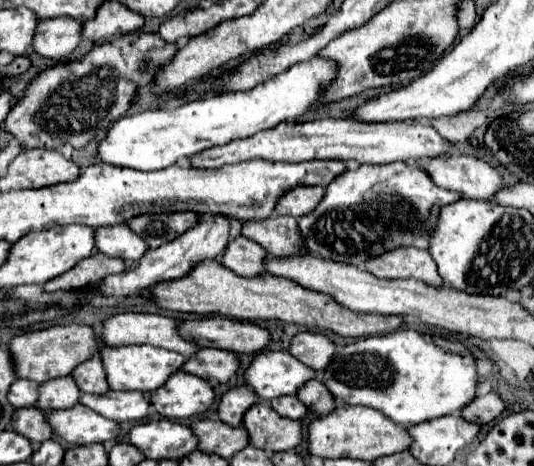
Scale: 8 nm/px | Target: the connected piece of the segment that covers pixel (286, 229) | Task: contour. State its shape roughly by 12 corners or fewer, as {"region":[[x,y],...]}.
{"region":[[294,217],[242,223],[276,257],[306,253]]}

